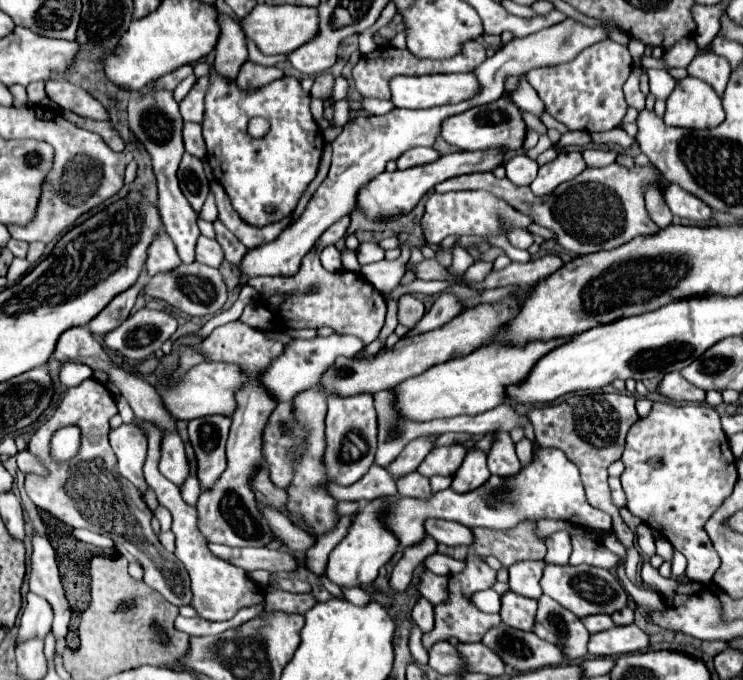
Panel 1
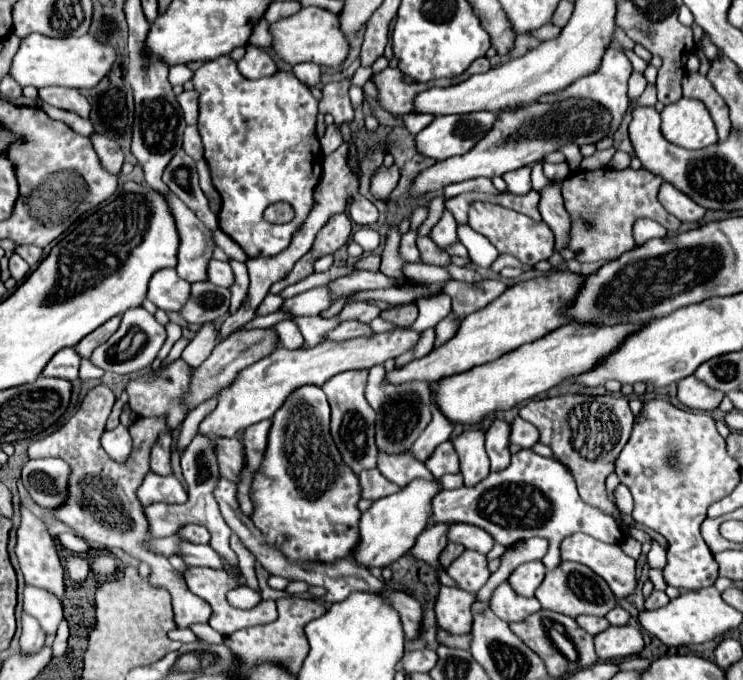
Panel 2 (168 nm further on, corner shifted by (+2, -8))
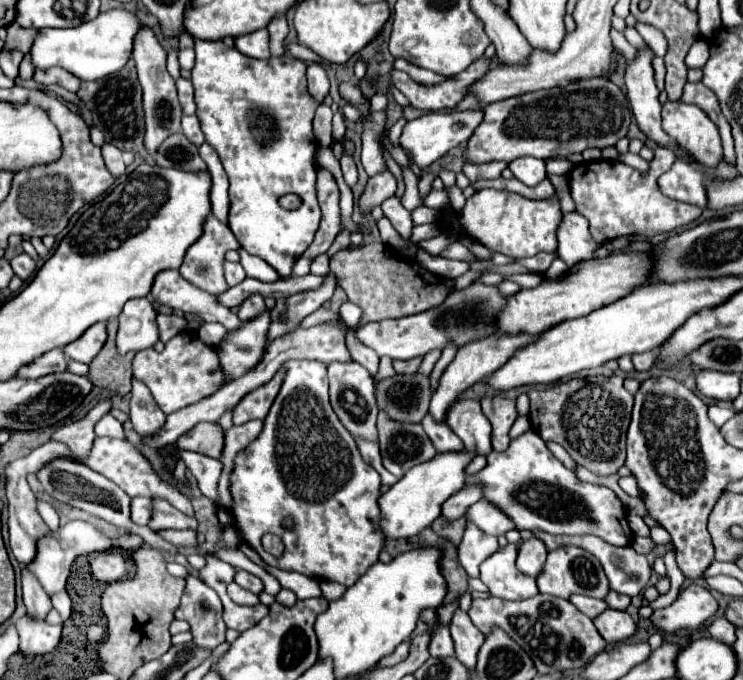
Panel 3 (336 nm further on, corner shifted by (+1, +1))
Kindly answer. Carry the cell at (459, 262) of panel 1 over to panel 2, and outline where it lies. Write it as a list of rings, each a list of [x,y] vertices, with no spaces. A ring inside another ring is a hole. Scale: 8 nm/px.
[[[445,210],[443,212],[443,216],[441,216],[441,220],[433,226],[433,230],[427,234],[437,246],[441,246],[441,248],[447,248],[447,246],[451,246],[453,242],[457,242],[457,222],[455,222],[455,218],[451,216],[451,210]]]

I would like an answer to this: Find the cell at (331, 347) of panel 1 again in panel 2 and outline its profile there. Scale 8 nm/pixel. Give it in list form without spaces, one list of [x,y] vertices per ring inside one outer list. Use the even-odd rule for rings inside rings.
[[[389,330],[389,332],[377,332],[369,338],[353,338],[345,342],[327,340],[319,344],[319,348],[311,350],[277,348],[273,356],[267,356],[265,360],[259,360],[257,364],[241,370],[233,380],[233,384],[221,390],[217,408],[201,422],[199,432],[233,438],[239,430],[245,430],[251,424],[271,418],[277,412],[277,408],[281,408],[289,392],[293,392],[293,388],[299,388],[301,384],[323,386],[325,380],[345,370],[359,370],[359,368],[369,370],[375,364],[383,364],[385,360],[397,358],[403,352],[411,350],[419,342],[419,338],[421,334],[415,330]]]

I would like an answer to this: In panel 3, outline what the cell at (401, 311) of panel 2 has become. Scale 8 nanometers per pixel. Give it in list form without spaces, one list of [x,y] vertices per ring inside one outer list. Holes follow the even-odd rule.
[[[364,243],[354,249],[338,251],[330,259],[330,271],[334,271],[338,285],[346,291],[348,299],[364,311],[360,325],[394,317],[408,317],[434,309],[446,299],[450,287],[454,285],[454,279],[438,279],[424,267],[416,265],[412,259],[400,257],[384,243]]]

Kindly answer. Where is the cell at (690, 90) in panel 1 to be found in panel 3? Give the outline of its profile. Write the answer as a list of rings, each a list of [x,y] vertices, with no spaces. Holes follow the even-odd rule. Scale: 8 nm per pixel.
[[[668,99],[662,105],[662,129],[706,167],[714,167],[722,159],[718,127],[692,103]]]

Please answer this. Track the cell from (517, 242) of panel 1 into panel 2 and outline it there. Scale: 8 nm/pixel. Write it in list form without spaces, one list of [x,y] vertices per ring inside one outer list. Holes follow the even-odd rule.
[[[473,202],[469,210],[469,226],[483,234],[485,238],[491,240],[491,244],[501,252],[501,254],[511,254],[519,258],[523,264],[537,264],[541,260],[549,260],[553,256],[553,232],[549,226],[539,220],[531,220],[525,214],[519,214],[515,210],[509,210],[499,204],[489,204],[489,202]]]

